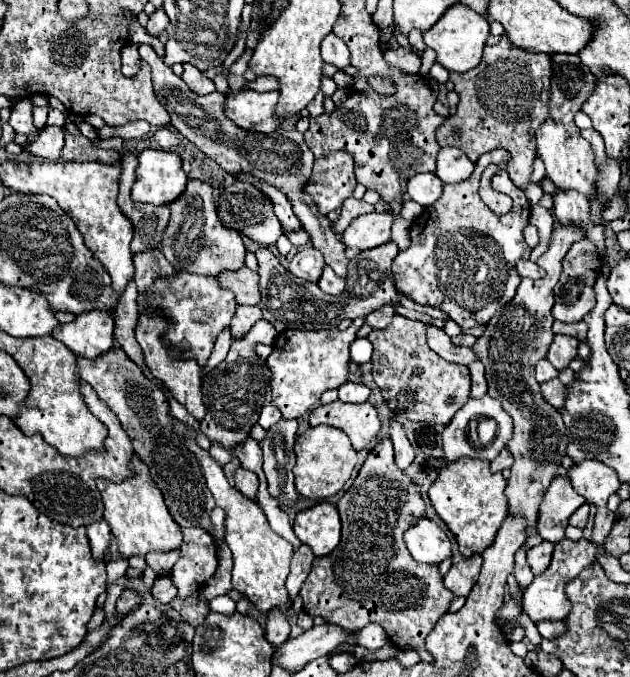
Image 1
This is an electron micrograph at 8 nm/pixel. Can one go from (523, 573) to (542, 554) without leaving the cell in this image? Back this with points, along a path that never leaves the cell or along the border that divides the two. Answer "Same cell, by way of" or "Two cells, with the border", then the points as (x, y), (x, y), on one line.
Two cells, with the border (528, 549), (527, 560), (535, 576)

